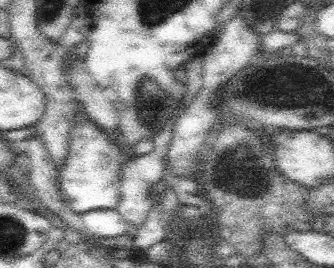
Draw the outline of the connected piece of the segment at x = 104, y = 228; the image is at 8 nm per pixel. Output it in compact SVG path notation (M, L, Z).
M93 209L80 216L86 231L97 238L115 238L126 234L128 224L117 209Z

